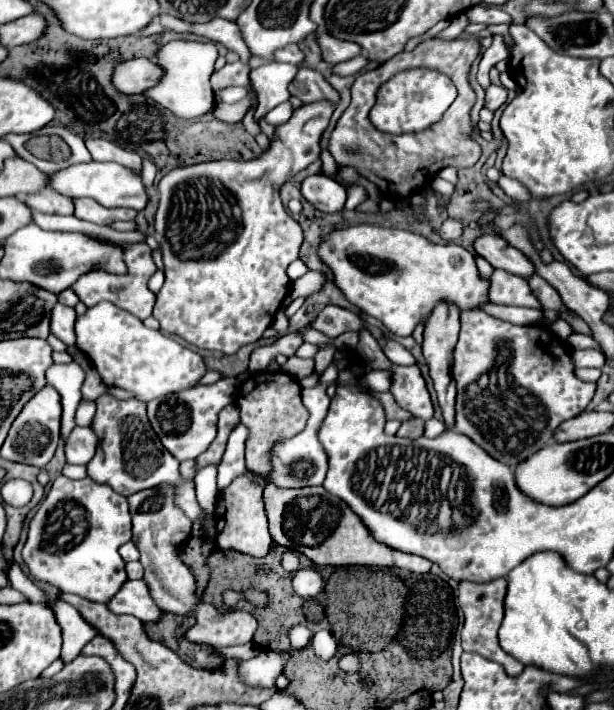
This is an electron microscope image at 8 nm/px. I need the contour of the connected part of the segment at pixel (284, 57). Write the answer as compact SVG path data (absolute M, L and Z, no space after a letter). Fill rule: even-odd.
M286 45L284 49L276 51L276 61L286 61L286 63L300 65L302 63L302 51L296 45Z

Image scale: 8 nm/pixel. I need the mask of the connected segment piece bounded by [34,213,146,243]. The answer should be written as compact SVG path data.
M34 213L34 223L48 231L80 231L83 234L102 235L117 243L137 243L145 241L146 236L139 231L120 232L110 226L92 225L86 221L78 221L74 215L46 215L46 213Z

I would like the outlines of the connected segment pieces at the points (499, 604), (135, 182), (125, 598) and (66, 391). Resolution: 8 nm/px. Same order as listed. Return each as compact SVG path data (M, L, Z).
M496 579L488 583L474 583L474 581L462 581L460 583L460 607L464 611L464 627L462 627L462 649L470 653L480 653L486 659L500 661L508 675L518 675L524 665L516 661L512 655L504 653L498 645L498 627L504 617L504 595L506 595L506 581Z
M90 161L90 163L72 165L72 167L52 175L50 187L54 187L56 191L60 191L60 193L64 193L66 197L72 197L72 199L74 197L96 199L104 207L130 207L130 209L140 211L148 203L148 193L144 189L142 175L140 173L132 173L132 169L128 169L124 165L118 165L118 163Z
M144 579L140 581L126 581L122 589L108 601L112 613L128 613L140 619L142 623L156 623L166 613L162 611L156 601L152 601L150 589Z
M74 361L68 365L52 365L48 369L48 385L52 385L62 397L62 439L66 441L76 427L74 413L80 403L80 387L84 383L84 369Z

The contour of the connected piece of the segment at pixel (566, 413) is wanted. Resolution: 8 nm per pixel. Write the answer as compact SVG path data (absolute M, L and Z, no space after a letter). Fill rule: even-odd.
M468 311L468 313L460 313L460 339L456 343L454 349L454 379L458 383L458 399L456 399L456 431L464 433L466 437L470 437L476 445L480 445L488 455L496 457L498 461L502 461L504 465L508 465L510 469L514 469L520 461L526 461L532 453L536 453L538 449L542 449L544 445L548 445L552 441L552 431L556 431L556 427L576 415L580 415L586 405L592 401L594 393L596 393L596 383L586 383L582 379L576 377L574 373L574 363L572 363L572 349L568 349L566 341L556 337L550 327L546 325L512 325L500 319L494 319L490 315L486 315L484 311Z

